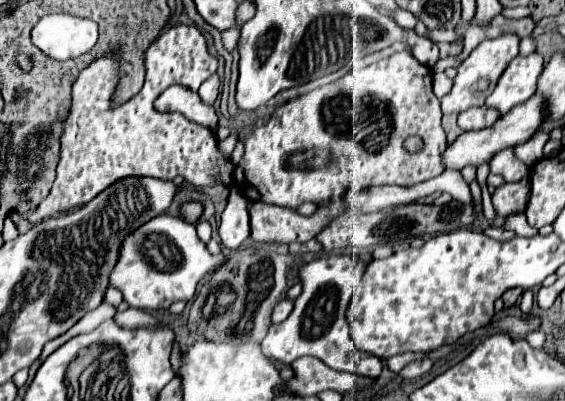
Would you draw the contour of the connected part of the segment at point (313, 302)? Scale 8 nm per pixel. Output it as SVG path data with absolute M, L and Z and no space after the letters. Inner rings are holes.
M325 256L305 264L299 272L303 292L295 300L295 308L289 318L281 324L271 324L265 340L261 342L263 354L283 364L291 364L301 356L315 356L333 370L357 374L363 378L377 378L381 374L383 362L373 354L365 354L353 346L345 320L349 298L353 288L359 284L365 266L367 264L355 262L351 256Z

